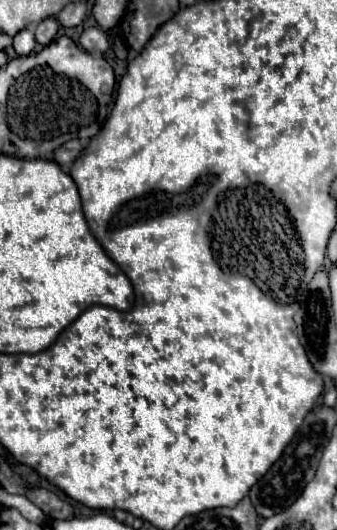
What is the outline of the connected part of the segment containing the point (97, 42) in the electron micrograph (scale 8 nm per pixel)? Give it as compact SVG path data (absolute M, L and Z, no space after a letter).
M87 27L83 33L81 33L81 39L79 39L81 47L89 53L103 53L109 49L109 41L107 41L107 35L103 29L99 27Z

